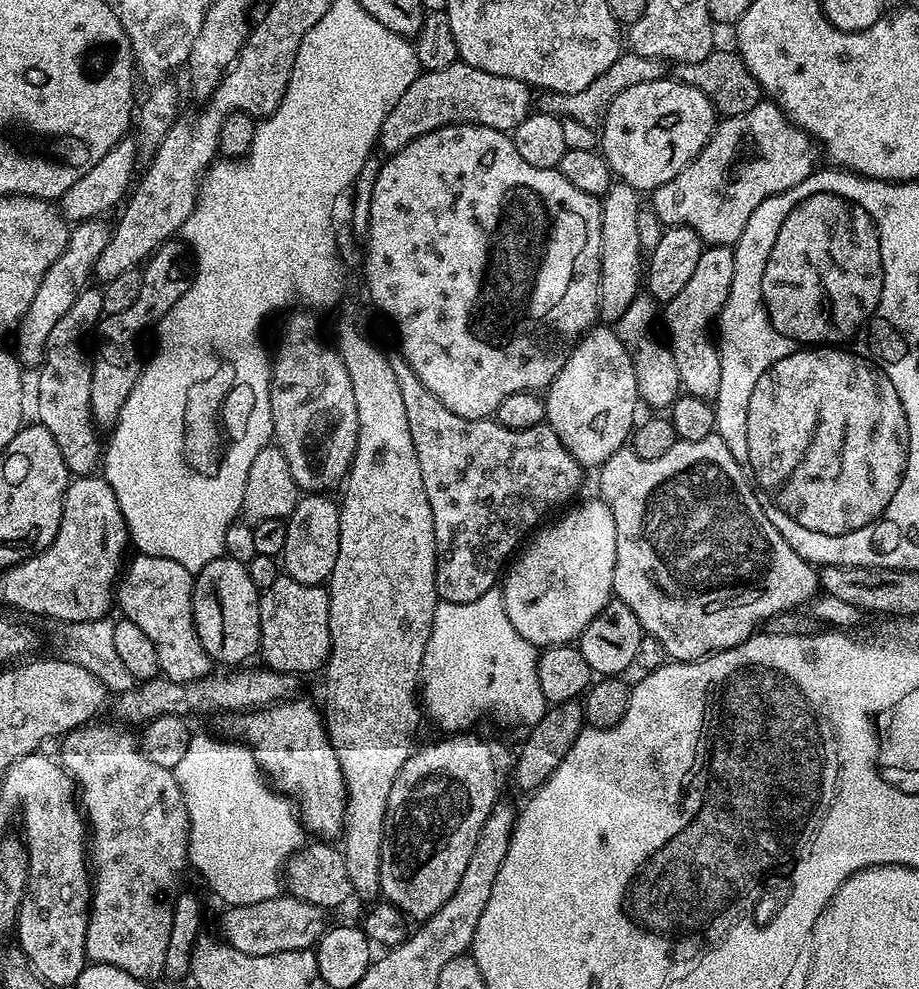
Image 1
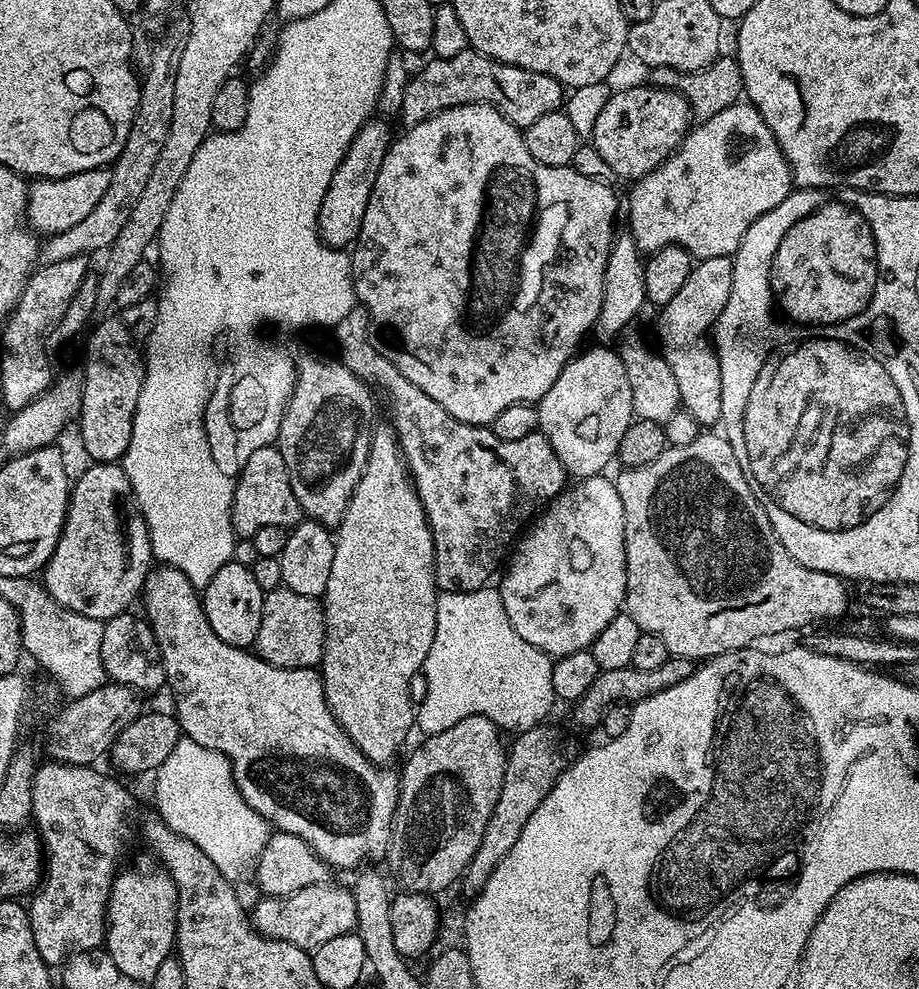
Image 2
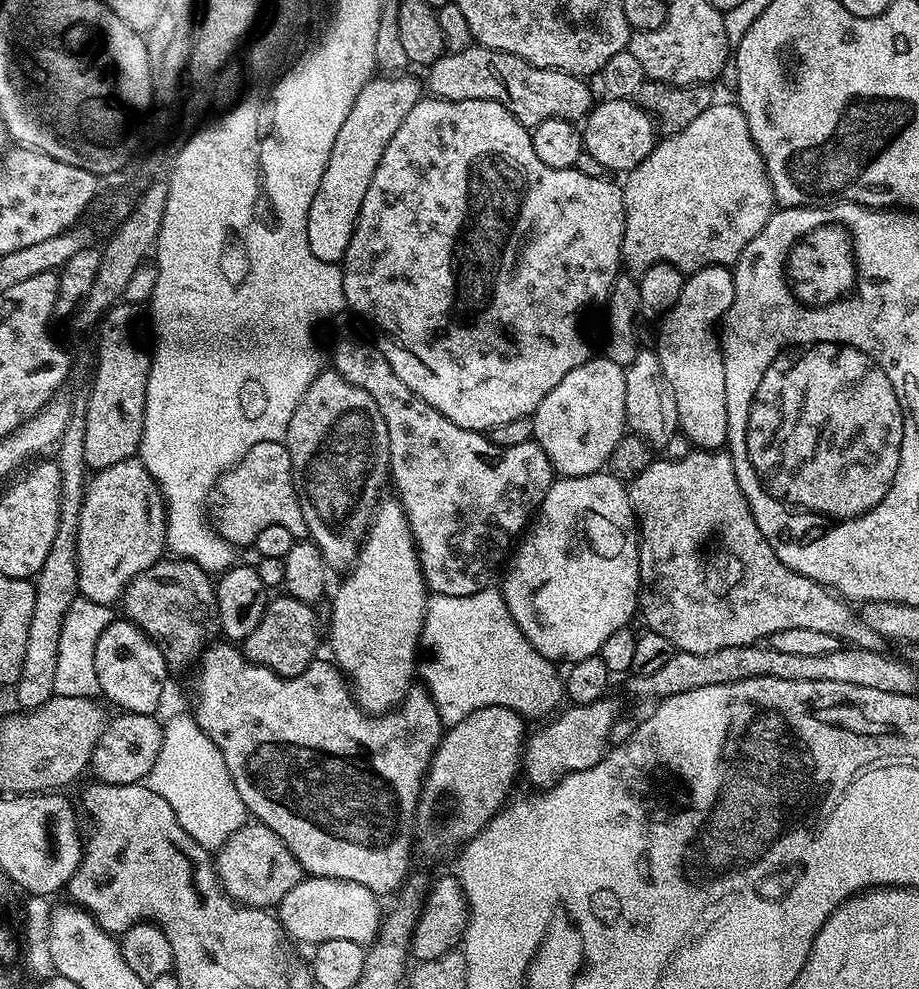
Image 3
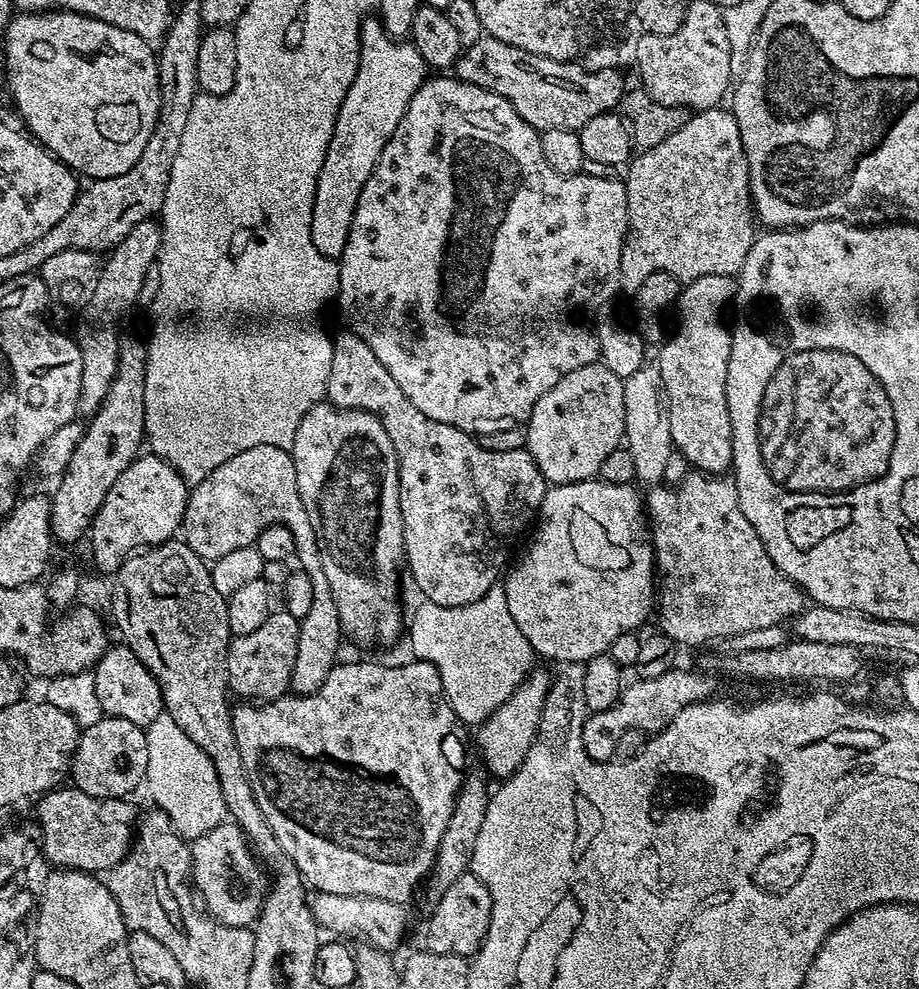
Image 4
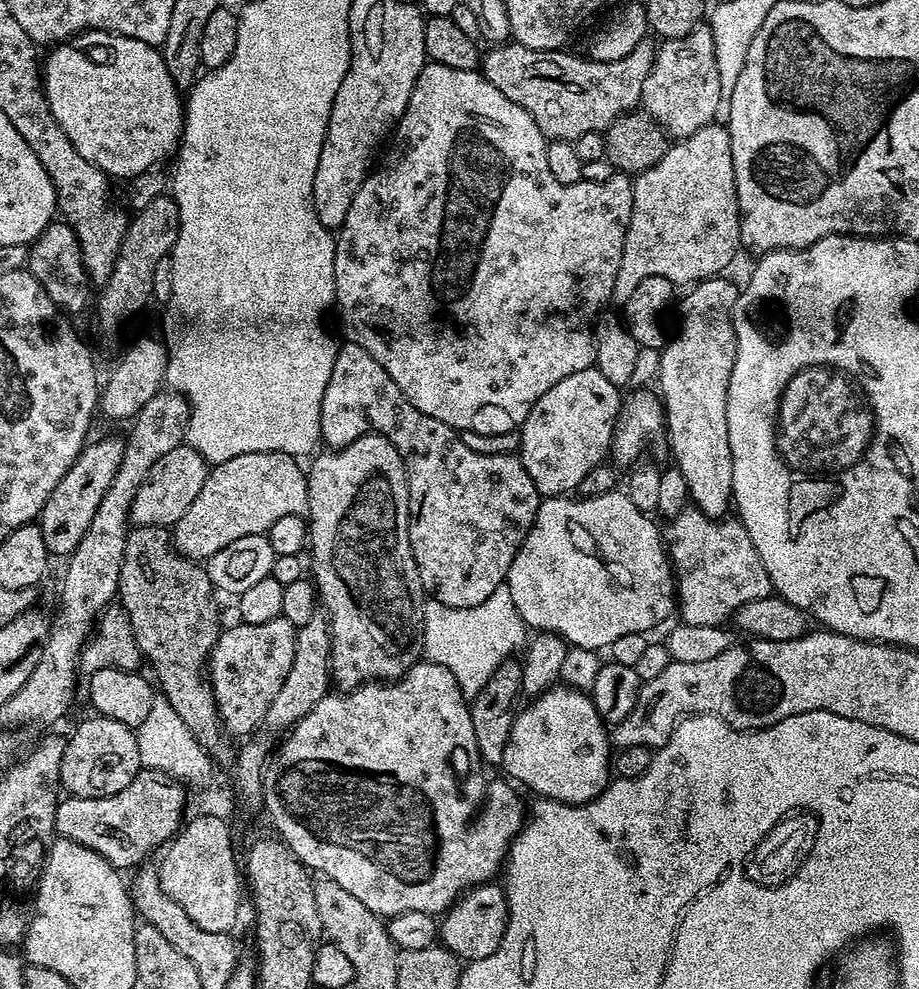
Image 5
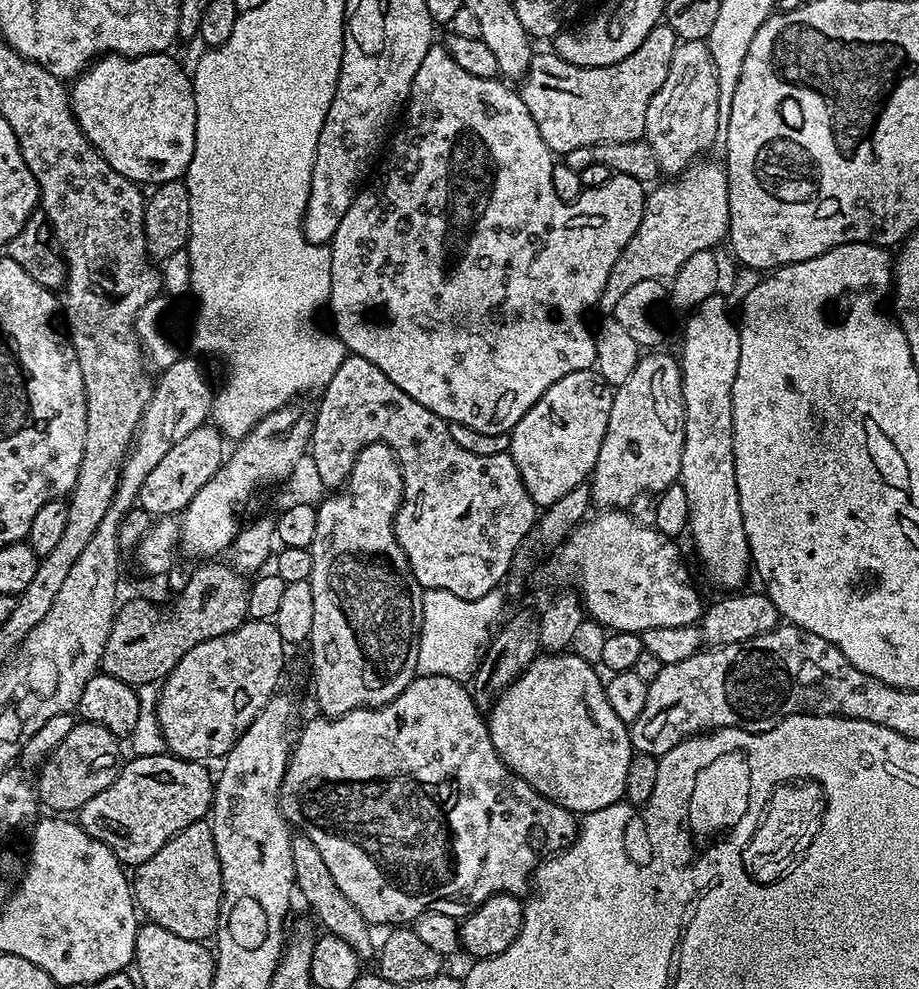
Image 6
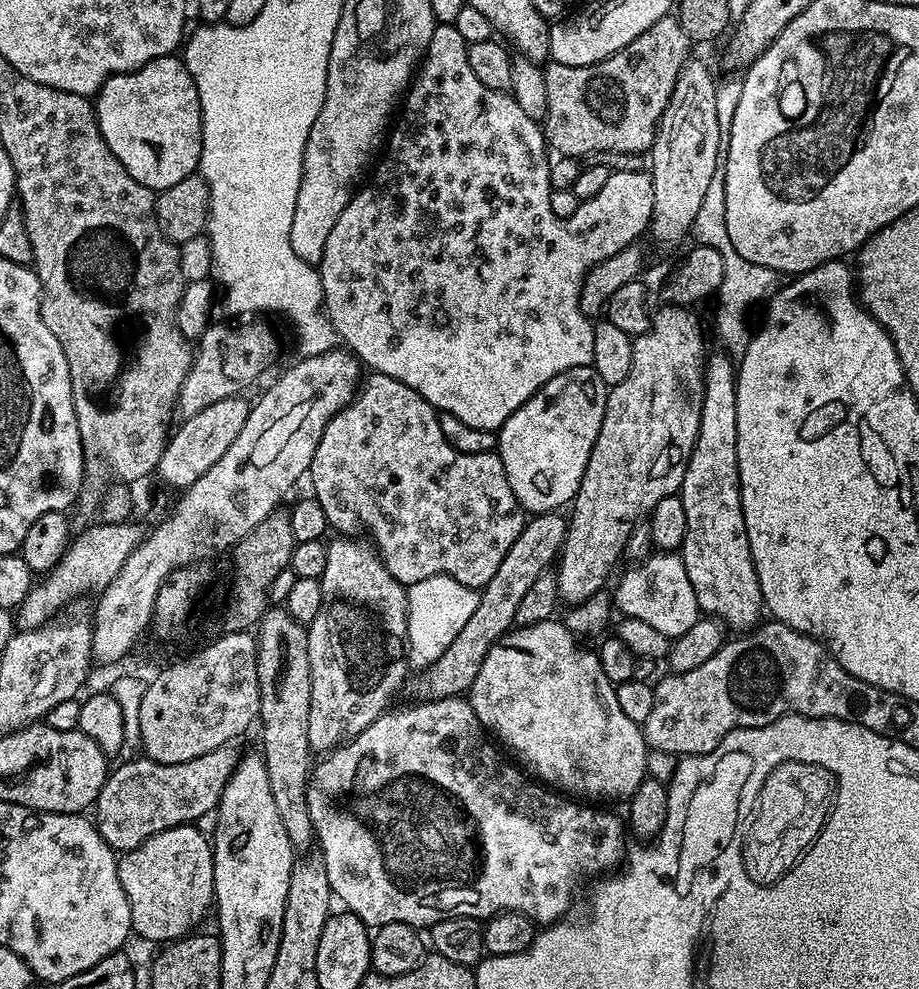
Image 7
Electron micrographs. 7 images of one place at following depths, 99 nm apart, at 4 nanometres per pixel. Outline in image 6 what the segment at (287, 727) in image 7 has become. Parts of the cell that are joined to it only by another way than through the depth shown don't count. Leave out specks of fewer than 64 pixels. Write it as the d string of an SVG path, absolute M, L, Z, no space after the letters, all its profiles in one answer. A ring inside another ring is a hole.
M303 834L293 835L292 853L294 854L294 874L296 875L296 888L304 895L306 903L312 907L312 912L325 924L327 931L333 936L342 938L344 942L350 942L350 946L361 958L373 955L374 940L372 944L372 932L367 918L360 913L358 906L338 890L338 882L334 882L334 874L326 867L322 854L318 854L318 846L310 842L310 838Z

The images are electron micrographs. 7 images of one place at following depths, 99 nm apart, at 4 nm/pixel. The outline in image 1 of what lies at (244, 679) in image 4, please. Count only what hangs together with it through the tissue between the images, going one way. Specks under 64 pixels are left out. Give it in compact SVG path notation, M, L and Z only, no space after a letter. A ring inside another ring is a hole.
M282 574L274 586L260 593L260 650L259 659L276 672L289 674L319 673L328 651L332 649L330 618L328 617L328 589L318 584L294 582Z

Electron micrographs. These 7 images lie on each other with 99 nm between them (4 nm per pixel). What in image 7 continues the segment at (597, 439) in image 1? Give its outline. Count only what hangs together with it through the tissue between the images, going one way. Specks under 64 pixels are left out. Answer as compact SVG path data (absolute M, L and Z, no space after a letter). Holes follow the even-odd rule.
M590 366L566 370L550 378L546 386L537 390L517 412L510 414L498 429L498 455L502 458L510 490L514 490L514 498L518 498L525 513L555 512L563 509L563 504L568 506L575 501L590 462L590 450L594 450L598 430L602 430L609 391L609 385L604 384Z

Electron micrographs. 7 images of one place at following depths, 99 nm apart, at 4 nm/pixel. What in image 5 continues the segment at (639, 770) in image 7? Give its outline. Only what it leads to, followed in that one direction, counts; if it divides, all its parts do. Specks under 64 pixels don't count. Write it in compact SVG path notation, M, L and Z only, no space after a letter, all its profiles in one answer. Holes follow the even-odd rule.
M553 686L515 713L501 765L517 785L525 784L537 792L537 797L585 804L608 787L613 752L609 725L598 714L591 695L572 687Z

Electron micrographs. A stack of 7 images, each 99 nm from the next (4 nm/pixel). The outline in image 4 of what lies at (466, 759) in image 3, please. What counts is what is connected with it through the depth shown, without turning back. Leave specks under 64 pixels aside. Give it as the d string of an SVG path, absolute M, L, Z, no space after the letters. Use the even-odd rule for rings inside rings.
M540 666L533 667L532 671L525 676L524 681L516 687L514 694L510 694L510 698L506 698L506 702L502 702L502 706L498 706L498 710L494 710L494 714L486 717L475 729L476 744L480 747L481 758L484 759L483 767L493 777L507 778L514 775L522 766L536 737L546 694L550 690L553 679L551 671L548 673Z

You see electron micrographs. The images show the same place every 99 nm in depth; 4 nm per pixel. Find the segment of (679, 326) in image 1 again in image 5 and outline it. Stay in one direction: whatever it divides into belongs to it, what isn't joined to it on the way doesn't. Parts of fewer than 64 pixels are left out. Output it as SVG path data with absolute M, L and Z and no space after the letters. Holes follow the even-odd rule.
M721 274L712 276L709 280L701 280L689 287L688 292L684 296L684 301L680 304L680 329L676 332L676 337L669 339L665 343L660 356L660 388L658 387L658 395L664 406L664 419L666 421L666 441L672 447L672 456L674 466L678 470L682 470L682 474L686 477L688 483L688 494L691 503L698 510L702 510L708 516L724 518L729 515L730 509L733 507L732 483L734 482L734 462L730 454L730 434L728 433L728 423L726 422L726 398L730 390L730 374L734 374L734 358L736 357L736 331L732 325L732 311L740 297L740 288L732 280L727 280L727 275Z

